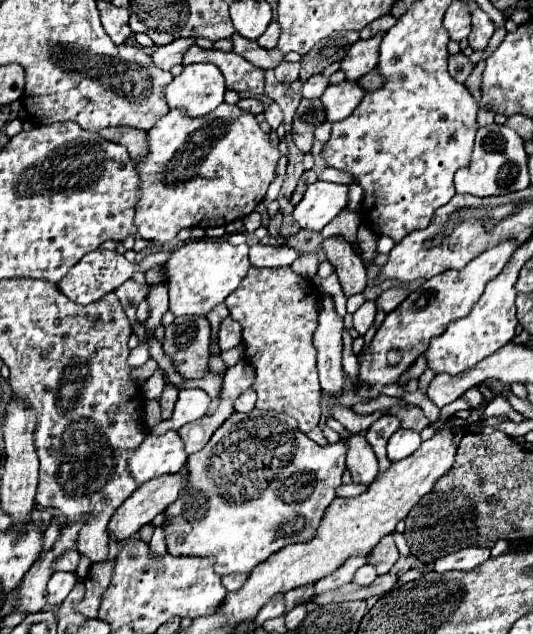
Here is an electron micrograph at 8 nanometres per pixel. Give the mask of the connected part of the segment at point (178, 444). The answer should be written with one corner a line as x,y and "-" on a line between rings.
169,430
163,436
147,436
129,456
129,468
137,484
145,484
163,474
175,474
185,466
185,462
185,446
175,430

